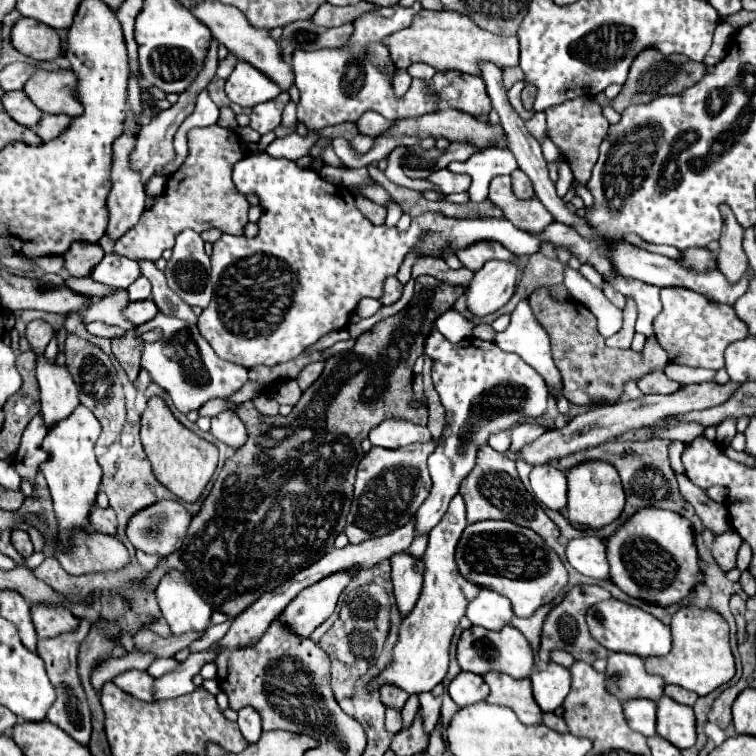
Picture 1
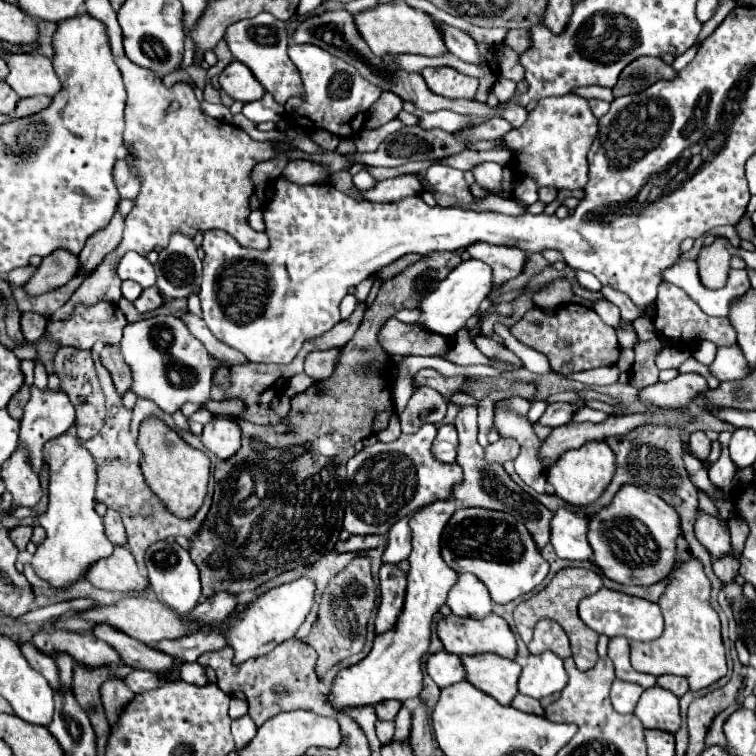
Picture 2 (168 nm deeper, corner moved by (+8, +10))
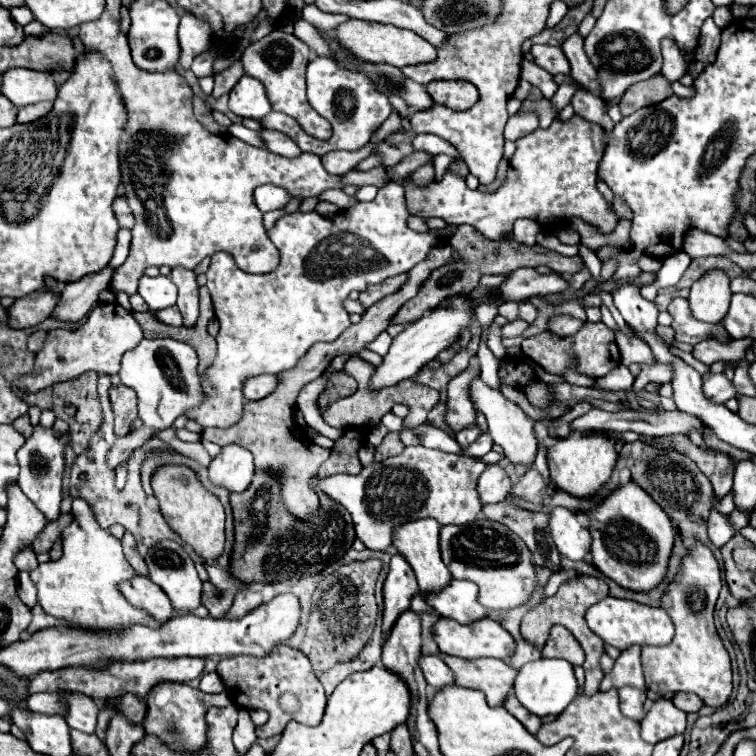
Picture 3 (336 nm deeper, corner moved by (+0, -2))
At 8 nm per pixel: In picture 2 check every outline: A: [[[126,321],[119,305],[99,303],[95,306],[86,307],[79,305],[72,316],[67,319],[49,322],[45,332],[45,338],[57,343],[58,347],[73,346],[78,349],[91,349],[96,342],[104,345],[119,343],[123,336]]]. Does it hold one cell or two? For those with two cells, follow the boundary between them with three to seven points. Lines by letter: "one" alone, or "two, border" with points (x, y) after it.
A: one

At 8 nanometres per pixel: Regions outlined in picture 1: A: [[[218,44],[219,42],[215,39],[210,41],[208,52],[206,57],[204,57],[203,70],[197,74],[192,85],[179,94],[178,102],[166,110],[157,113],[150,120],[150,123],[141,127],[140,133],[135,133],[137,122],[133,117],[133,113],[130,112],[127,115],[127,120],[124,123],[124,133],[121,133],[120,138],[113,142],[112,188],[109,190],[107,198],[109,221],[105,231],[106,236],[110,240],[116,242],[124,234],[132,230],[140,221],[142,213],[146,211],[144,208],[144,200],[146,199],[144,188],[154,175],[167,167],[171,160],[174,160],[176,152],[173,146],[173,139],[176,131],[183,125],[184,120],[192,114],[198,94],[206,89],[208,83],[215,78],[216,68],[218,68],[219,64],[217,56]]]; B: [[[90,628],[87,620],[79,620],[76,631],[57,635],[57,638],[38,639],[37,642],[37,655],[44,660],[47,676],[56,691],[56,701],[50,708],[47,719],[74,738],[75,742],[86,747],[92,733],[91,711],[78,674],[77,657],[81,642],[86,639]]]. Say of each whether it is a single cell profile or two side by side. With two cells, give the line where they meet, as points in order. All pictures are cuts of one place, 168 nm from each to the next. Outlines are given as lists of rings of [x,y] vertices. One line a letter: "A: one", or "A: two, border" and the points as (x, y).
A: two, border (136, 134), (134, 147), (128, 156), (128, 164), (132, 170), (139, 174), (144, 186)
B: one

